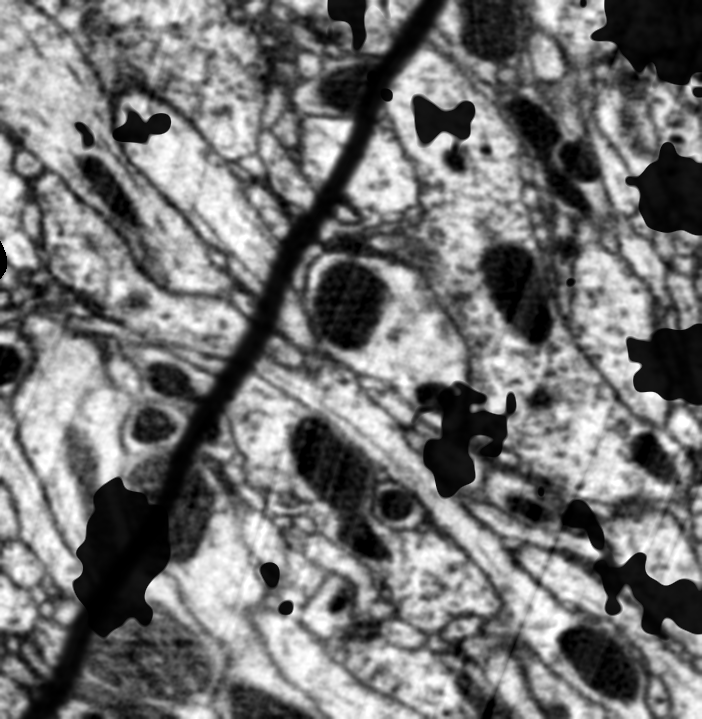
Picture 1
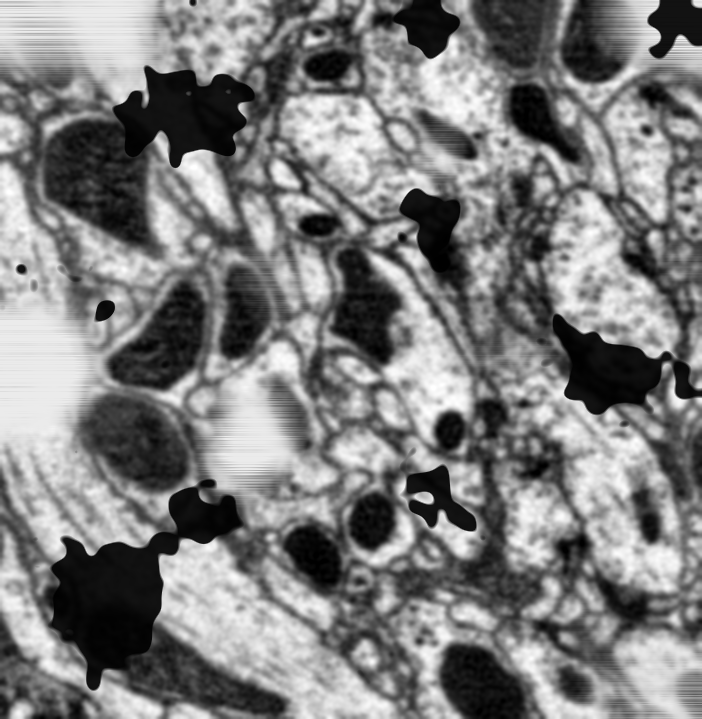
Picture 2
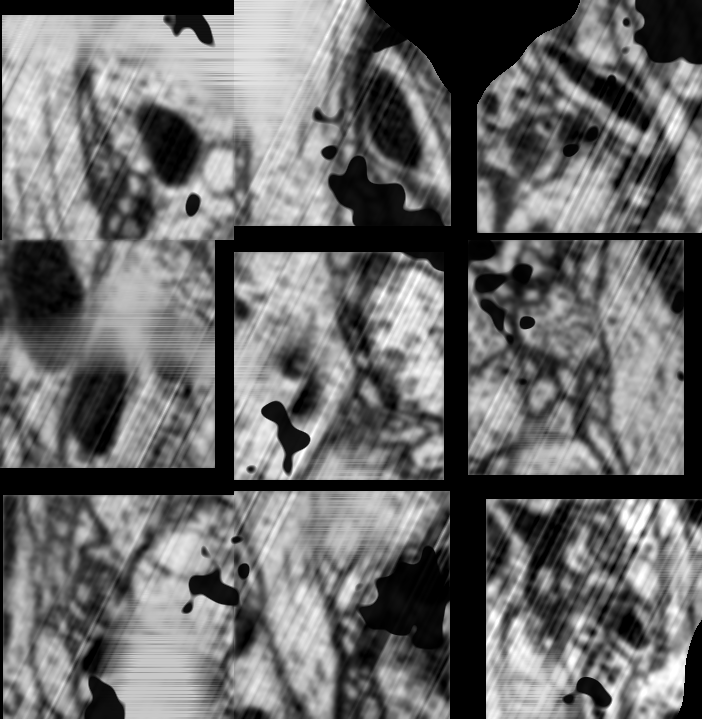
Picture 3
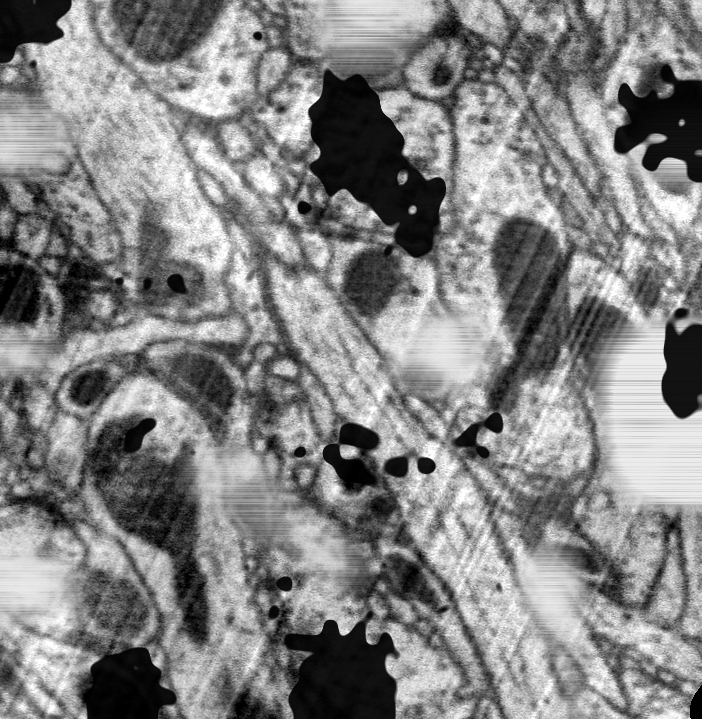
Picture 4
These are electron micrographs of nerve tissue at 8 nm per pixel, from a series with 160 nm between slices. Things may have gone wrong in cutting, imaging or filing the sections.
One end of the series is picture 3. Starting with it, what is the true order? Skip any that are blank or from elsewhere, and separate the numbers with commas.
3, 4, 1, 2

